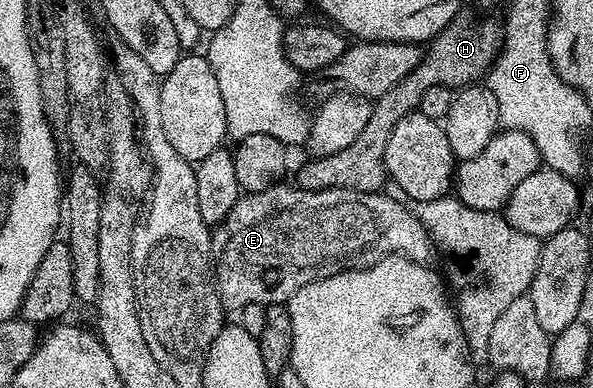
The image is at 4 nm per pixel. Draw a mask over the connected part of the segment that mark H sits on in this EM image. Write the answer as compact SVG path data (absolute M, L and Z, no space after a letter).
M451 21L430 44L424 49L424 58L398 83L398 87L390 87L386 95L372 101L370 119L366 128L346 147L335 155L312 157L297 171L295 184L310 191L326 191L327 189L349 189L363 193L378 193L385 188L389 180L384 156L386 143L390 139L390 131L398 127L398 119L417 112L422 93L428 87L444 85L453 91L463 89L465 85L479 82L489 72L500 54L502 25L497 21Z

